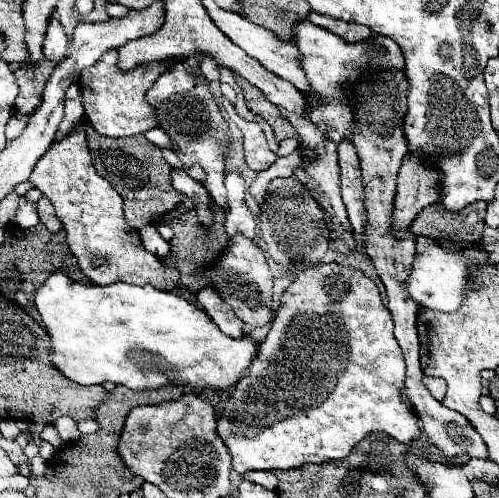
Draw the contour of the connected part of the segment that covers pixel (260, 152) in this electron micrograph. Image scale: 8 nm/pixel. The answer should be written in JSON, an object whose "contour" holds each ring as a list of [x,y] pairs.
{"contour":[[[220,96],[218,100],[220,100],[220,106],[226,110],[228,118],[230,118],[230,120],[242,130],[242,134],[244,134],[244,158],[246,158],[246,164],[250,166],[250,170],[262,172],[262,170],[270,168],[270,166],[276,162],[278,156],[276,156],[274,152],[270,152],[270,148],[268,148],[268,144],[266,144],[266,138],[264,138],[264,134],[262,134],[260,124],[242,120],[242,118],[234,112],[232,104],[230,104],[224,96]]]}

